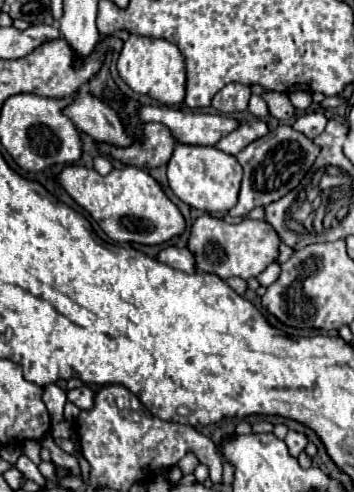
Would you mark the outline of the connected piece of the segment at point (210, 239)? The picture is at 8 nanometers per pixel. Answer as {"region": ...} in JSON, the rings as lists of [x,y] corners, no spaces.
{"region":[[[205,213],[199,219],[195,219],[187,247],[197,257],[197,269],[205,273],[213,273],[221,279],[229,279],[229,277],[249,279],[249,277],[257,277],[269,263],[277,261],[279,245],[281,239],[267,221],[243,219],[241,223],[227,223],[221,217],[213,217]]]}

